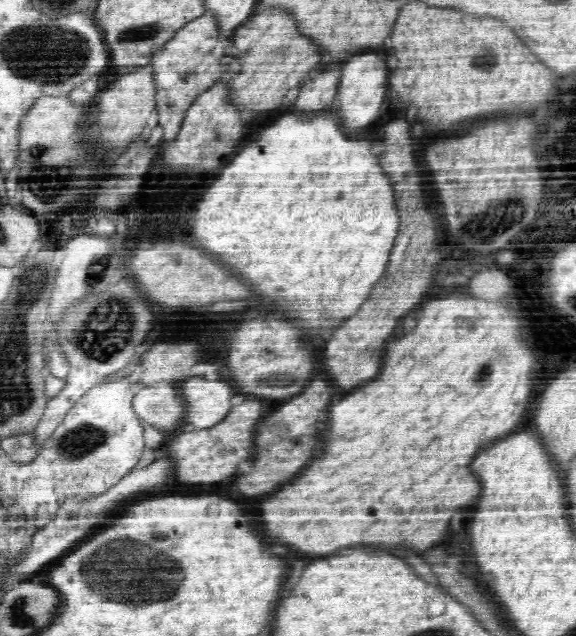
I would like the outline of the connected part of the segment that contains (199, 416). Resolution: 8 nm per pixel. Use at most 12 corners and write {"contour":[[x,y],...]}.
{"contour":[[201,375],[179,383],[177,434],[207,429],[232,409],[234,387]]}

